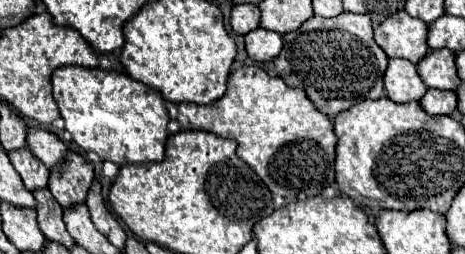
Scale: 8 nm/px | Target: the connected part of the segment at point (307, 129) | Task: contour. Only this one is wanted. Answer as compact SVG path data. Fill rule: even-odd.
M243 66L229 76L229 90L223 98L213 104L177 104L179 114L177 120L181 130L207 130L215 132L221 138L231 138L237 142L239 158L245 160L257 176L267 184L273 194L279 194L287 200L299 200L319 196L323 188L335 182L335 146L337 136L333 132L333 122L329 116L319 112L315 104L307 98L303 90L297 86L287 86L279 76L269 76L259 66Z

